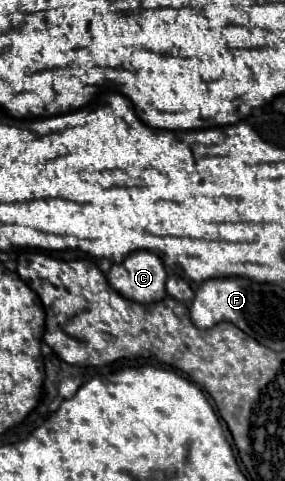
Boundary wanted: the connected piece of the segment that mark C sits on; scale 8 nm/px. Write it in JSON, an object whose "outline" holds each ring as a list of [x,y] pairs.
{"outline":[[[134,252],[122,264],[112,264],[110,286],[124,298],[152,304],[166,296],[166,268],[154,252]]]}

